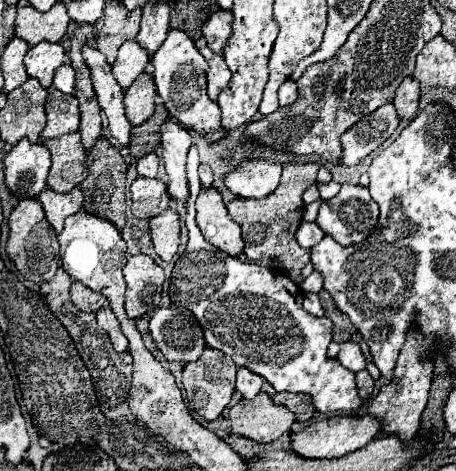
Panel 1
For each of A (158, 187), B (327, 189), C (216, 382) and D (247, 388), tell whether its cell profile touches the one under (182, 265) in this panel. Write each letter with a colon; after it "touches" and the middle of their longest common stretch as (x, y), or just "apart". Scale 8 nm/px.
A: apart
B: apart
C: touches (224, 354)
D: touches (260, 376)

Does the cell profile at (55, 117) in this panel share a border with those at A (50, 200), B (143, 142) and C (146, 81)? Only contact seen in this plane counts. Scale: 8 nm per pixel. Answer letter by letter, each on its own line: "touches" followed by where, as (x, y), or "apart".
A: apart
B: apart
C: apart

